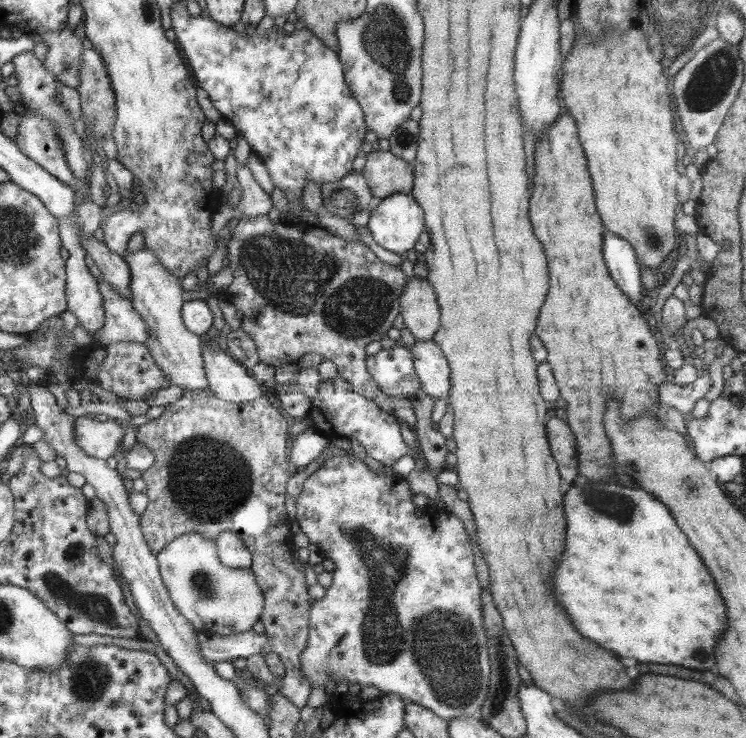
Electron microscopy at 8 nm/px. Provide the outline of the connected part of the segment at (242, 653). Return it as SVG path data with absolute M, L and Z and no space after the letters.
M254 629L228 636L197 631L197 641L201 653L214 665L222 661L233 662L237 658L250 658L261 650L270 651L268 635Z

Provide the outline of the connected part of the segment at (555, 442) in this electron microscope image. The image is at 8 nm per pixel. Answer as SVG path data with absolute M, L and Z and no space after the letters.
M560 418L548 420L548 438L552 438L552 454L556 454L555 461L560 468L560 474L564 474L566 492L577 479L580 479L578 444L574 434L570 432L570 426Z

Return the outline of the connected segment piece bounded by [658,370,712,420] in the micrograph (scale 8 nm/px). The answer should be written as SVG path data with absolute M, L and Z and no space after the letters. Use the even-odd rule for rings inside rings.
M708 370L704 371L704 374L693 383L692 387L677 386L672 380L662 382L658 402L665 402L668 406L676 408L686 420L690 418L690 412L694 405L700 398L706 396L711 386L712 380L710 380Z

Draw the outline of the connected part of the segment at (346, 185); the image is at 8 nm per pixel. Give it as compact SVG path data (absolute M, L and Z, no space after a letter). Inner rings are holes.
M356 172L339 181L324 183L320 192L325 209L346 220L355 212L367 209L373 197L366 179Z

